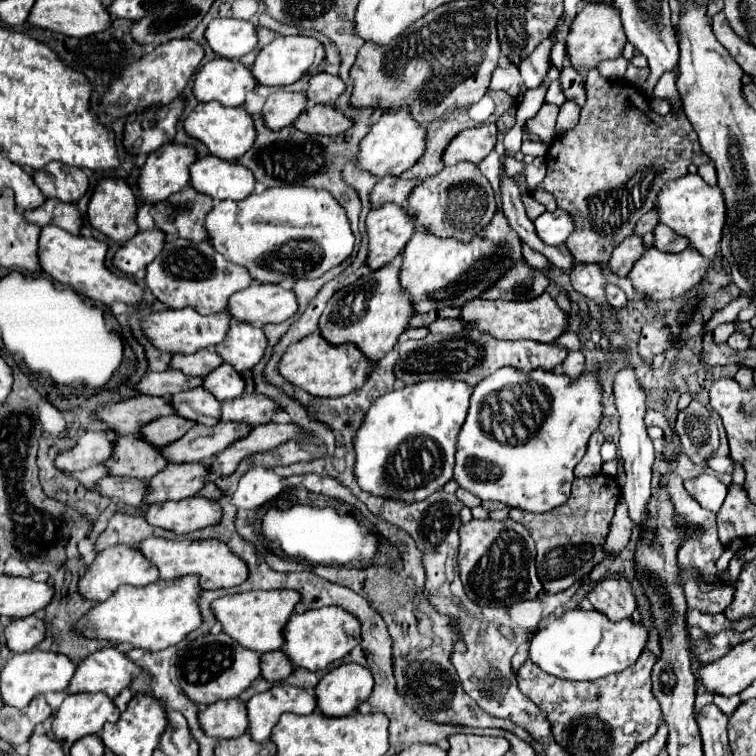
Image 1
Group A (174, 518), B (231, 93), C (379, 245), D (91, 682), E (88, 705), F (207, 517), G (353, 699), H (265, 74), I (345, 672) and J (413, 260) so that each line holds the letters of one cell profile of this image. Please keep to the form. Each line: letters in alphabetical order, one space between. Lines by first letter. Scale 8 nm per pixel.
A F
B
C
D
E
G I
H
J

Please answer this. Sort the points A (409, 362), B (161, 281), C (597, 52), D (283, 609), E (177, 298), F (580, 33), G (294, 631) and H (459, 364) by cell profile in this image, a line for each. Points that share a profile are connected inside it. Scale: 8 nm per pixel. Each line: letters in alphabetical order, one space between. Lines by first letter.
A H
B E
C F
D
G

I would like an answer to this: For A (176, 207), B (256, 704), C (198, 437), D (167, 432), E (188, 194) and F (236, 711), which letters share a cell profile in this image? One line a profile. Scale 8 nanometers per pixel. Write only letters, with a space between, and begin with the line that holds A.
A E
B
C
D
F

